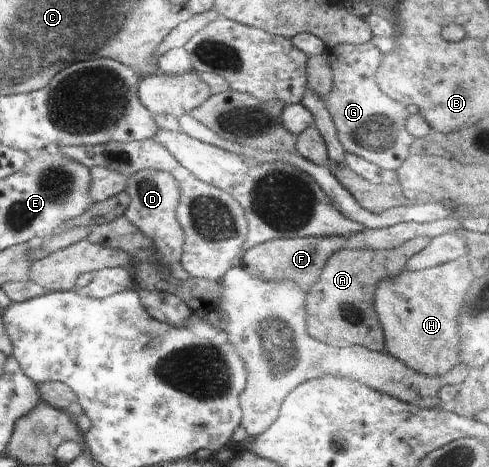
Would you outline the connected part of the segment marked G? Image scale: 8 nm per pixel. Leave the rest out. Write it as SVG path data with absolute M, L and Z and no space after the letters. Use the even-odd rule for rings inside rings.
M337 43L327 49L325 61L333 73L335 89L331 97L327 97L325 105L333 117L333 125L337 127L339 143L349 151L355 153L381 169L395 171L403 165L409 155L409 145L413 143L411 133L405 129L407 109L381 93L375 73L381 65L383 53L373 45L351 45L351 43Z

